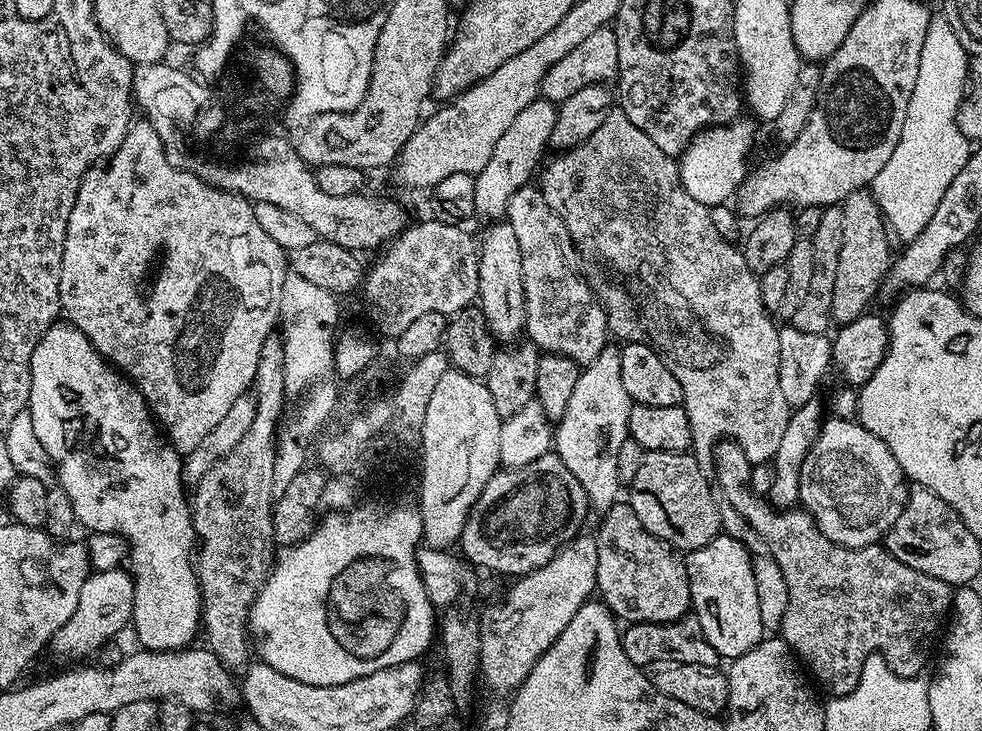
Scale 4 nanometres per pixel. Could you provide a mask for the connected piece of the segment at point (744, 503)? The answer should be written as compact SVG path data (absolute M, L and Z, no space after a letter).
M733 440L720 441L716 446L714 455L716 457L714 484L718 489L719 495L723 499L728 500L730 506L734 506L734 510L738 510L742 514L742 518L746 518L749 526L766 542L768 553L778 562L778 566L782 566L782 578L786 578L786 586L788 587L788 605L786 606L786 614L780 623L779 635L786 641L789 649L799 657L803 667L809 673L812 671L824 683L824 688L828 691L828 694L832 696L850 694L850 690L854 690L854 686L858 686L858 678L862 674L862 666L866 662L866 658L877 654L883 656L885 662L890 666L890 670L894 670L894 674L899 676L920 676L923 673L923 668L928 664L928 655L932 652L932 639L935 638L936 631L939 628L941 631L942 625L949 615L952 606L953 585L942 582L938 578L930 578L930 574L922 574L922 570L914 570L914 566L906 566L906 562L898 562L898 558L894 558L894 554L890 554L888 549L879 543L868 544L864 548L847 548L841 544L835 544L830 538L822 535L818 530L815 518L804 511L803 507L795 506L781 510L769 503L767 499L757 496L749 487L750 465L746 454L742 454L742 450Z

